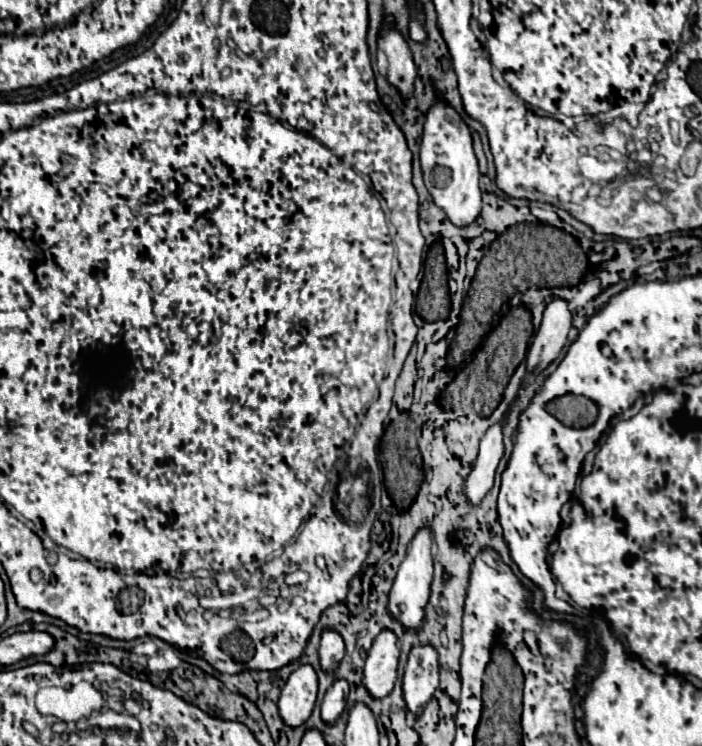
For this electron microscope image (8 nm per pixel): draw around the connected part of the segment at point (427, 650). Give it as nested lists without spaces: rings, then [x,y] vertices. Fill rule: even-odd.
[[[414,646],[408,654],[408,664],[404,670],[404,698],[408,702],[408,710],[418,714],[418,708],[424,706],[434,690],[438,688],[438,654],[432,646]]]

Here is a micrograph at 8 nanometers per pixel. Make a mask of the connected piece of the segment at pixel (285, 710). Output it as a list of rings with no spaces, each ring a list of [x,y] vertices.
[[[302,664],[288,676],[278,700],[280,716],[288,726],[300,726],[308,720],[316,702],[316,690],[318,678],[310,664]]]

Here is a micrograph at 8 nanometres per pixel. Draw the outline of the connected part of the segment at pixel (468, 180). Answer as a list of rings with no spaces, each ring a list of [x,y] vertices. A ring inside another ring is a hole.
[[[438,94],[438,100],[430,106],[424,122],[424,134],[420,144],[420,162],[424,172],[424,184],[434,202],[446,212],[456,226],[468,226],[480,214],[482,192],[478,186],[478,160],[472,150],[472,134],[460,114]]]

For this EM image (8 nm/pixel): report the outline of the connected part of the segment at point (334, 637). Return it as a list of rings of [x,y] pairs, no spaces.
[[[332,628],[324,630],[322,636],[320,636],[320,650],[318,652],[320,652],[320,664],[322,664],[322,668],[324,670],[336,670],[338,664],[340,664],[340,660],[346,654],[342,636],[336,630],[332,630]]]

